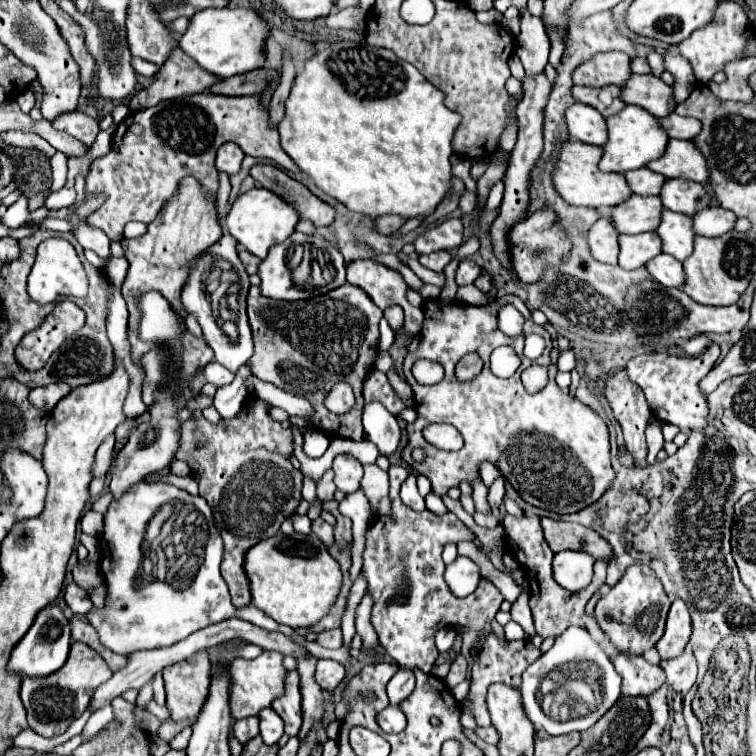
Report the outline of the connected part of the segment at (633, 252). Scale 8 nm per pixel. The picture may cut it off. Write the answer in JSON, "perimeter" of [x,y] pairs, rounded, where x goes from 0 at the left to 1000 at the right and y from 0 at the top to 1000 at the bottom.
{"perimeter":[[[844,308],[844,311],[820,311],[820,337],[817,351],[825,356],[852,353],[857,343],[873,335],[873,313],[868,308]]]}

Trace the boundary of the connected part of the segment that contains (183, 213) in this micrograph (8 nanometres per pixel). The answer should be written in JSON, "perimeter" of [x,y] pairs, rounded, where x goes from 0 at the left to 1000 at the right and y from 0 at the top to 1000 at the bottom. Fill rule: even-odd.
{"perimeter":[[[243,237],[243,242],[238,242],[238,258],[233,258],[233,263],[228,263],[228,269],[222,274],[217,274],[217,279],[212,279],[212,284],[204,290],[204,295],[196,298],[193,311],[188,311],[183,316],[161,316],[159,319],[161,329],[164,329],[164,340],[172,348],[169,364],[161,374],[161,390],[167,393],[169,411],[172,411],[169,451],[175,456],[172,470],[180,483],[185,483],[185,475],[190,467],[209,459],[201,451],[188,451],[183,443],[183,430],[185,430],[185,419],[188,419],[185,393],[193,390],[196,385],[209,385],[220,393],[225,406],[241,419],[243,406],[241,406],[238,390],[241,390],[243,377],[249,374],[254,351],[291,313],[294,313],[294,300],[288,295],[283,263],[270,263],[265,245],[257,237]]]}

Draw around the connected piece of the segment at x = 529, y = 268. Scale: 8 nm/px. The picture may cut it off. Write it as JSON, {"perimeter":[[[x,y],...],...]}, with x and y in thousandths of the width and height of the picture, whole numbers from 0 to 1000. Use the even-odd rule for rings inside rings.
{"perimeter":[[[720,274],[720,279],[709,279],[696,292],[688,292],[672,306],[672,327],[675,327],[675,348],[683,369],[688,374],[709,374],[722,353],[722,348],[738,348],[751,337],[751,316],[746,316],[746,306],[741,306],[741,295],[735,295],[735,284]]]}

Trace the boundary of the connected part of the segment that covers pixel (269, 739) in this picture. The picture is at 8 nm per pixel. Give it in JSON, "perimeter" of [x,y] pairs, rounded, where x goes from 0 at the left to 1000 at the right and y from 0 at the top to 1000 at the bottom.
{"perimeter":[[[352,935],[341,943],[344,948],[344,972],[352,985],[368,983],[368,978],[376,972],[376,954],[368,948],[368,943],[360,935]]]}

